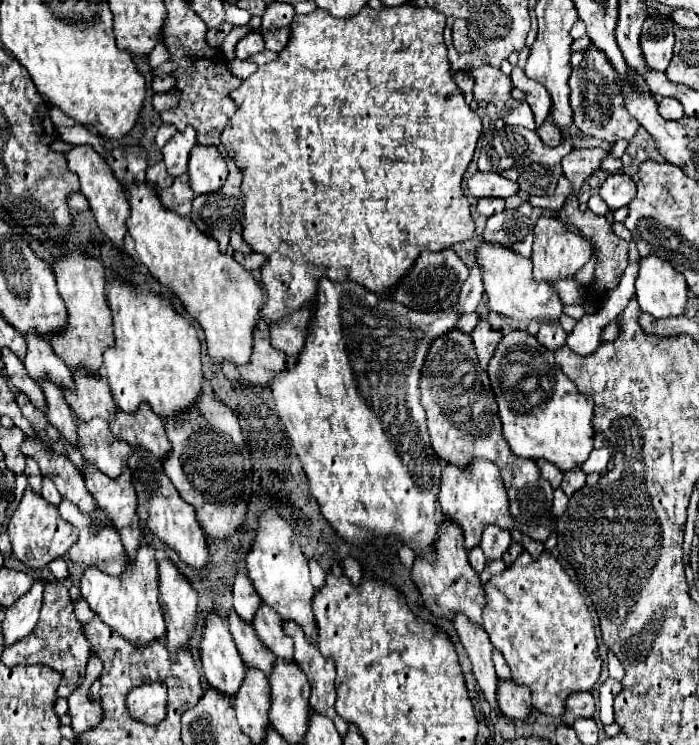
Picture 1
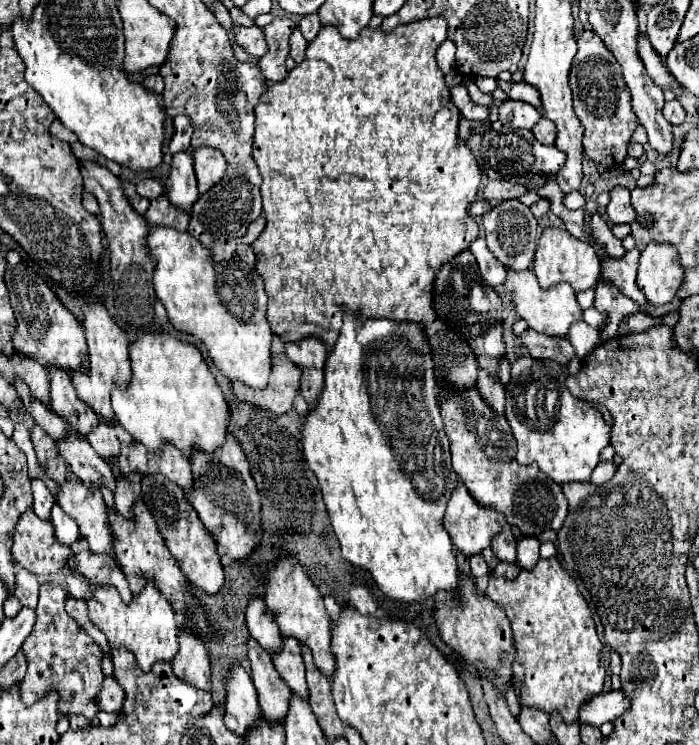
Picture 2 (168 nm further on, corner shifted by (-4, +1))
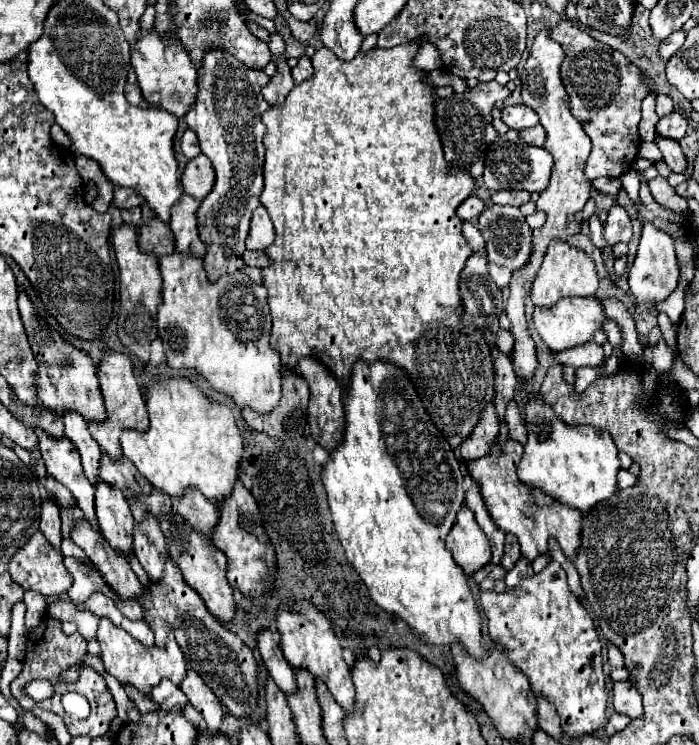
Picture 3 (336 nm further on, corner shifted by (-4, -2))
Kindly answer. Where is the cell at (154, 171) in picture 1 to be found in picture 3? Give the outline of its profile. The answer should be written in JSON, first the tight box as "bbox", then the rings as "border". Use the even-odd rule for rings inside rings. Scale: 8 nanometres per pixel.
{"bbox":[114,187,144,209],"border":[[[116,187],[116,191],[114,191],[114,203],[116,203],[118,207],[126,207],[126,209],[130,209],[130,207],[138,207],[138,205],[142,205],[144,199],[140,199],[140,195],[136,195],[132,189]]]}

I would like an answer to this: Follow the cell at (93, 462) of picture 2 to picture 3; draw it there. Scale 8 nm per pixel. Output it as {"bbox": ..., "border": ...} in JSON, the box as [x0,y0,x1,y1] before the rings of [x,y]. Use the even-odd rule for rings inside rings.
{"bbox":[96,479,132,555],"border":[[[102,479],[96,481],[96,519],[108,543],[122,555],[132,551],[132,513],[126,497]]]}

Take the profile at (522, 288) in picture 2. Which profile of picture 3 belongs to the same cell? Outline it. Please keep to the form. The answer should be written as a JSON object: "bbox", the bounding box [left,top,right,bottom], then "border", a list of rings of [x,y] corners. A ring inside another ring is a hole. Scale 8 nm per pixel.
{"bbox":[534,297,604,351],"border":[[[568,297],[568,299],[560,299],[560,303],[556,303],[556,307],[534,307],[534,327],[538,331],[538,335],[542,337],[542,341],[548,345],[550,351],[564,351],[576,345],[584,345],[586,341],[592,339],[592,333],[596,329],[600,329],[602,321],[604,321],[604,311],[600,307],[600,303],[594,297]]]}

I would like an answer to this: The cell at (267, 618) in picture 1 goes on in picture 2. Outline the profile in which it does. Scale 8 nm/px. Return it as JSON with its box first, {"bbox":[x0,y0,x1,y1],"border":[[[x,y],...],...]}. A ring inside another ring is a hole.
{"bbox":[272,640,308,698],"border":[[[284,640],[284,650],[280,650],[280,656],[272,656],[272,660],[274,660],[274,666],[276,666],[280,678],[288,684],[292,694],[300,696],[300,698],[308,698],[300,642],[298,640]]]}

